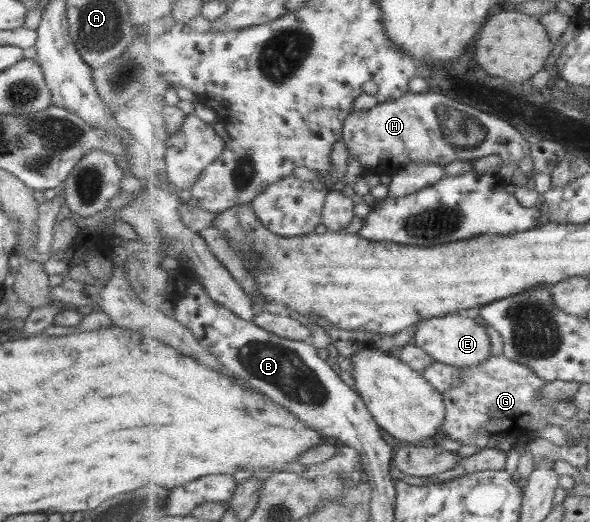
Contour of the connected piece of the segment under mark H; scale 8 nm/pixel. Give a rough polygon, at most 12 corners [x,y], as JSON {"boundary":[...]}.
{"boundary":[[439,93],[354,111],[366,173],[530,155],[511,123]]}

